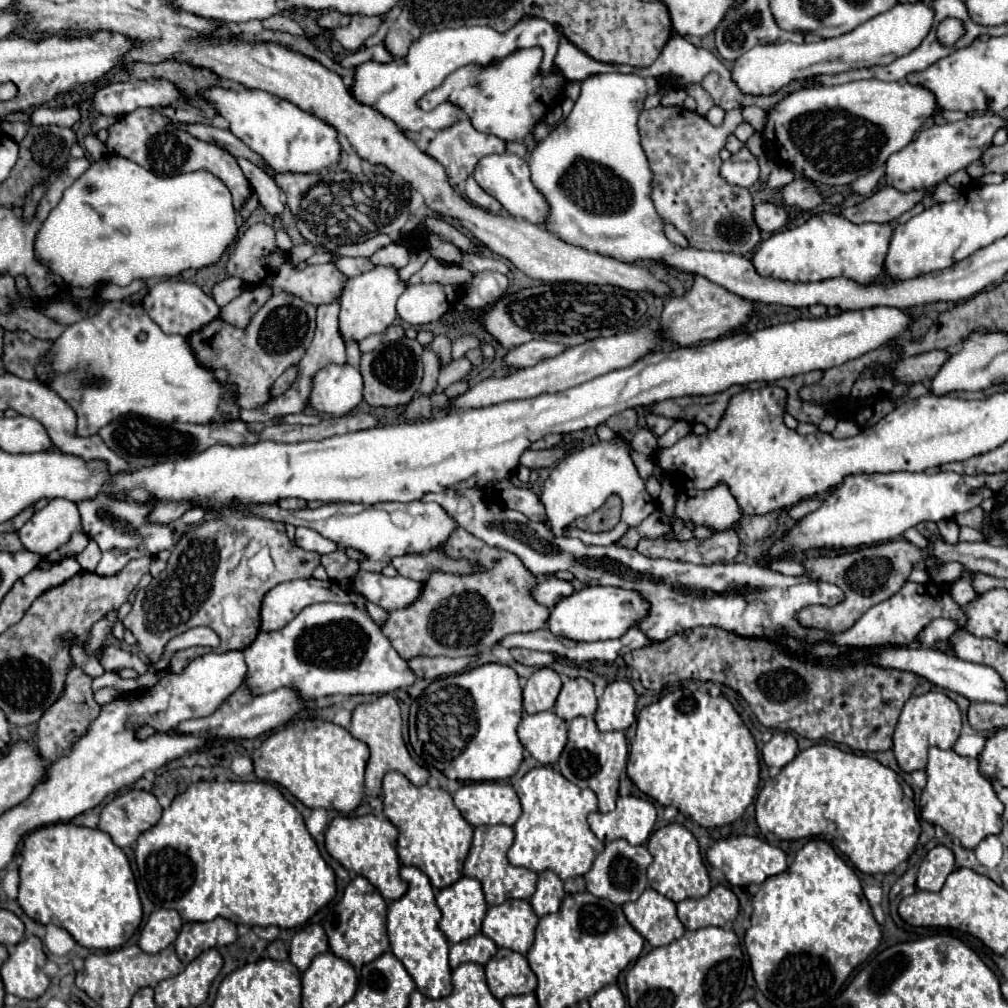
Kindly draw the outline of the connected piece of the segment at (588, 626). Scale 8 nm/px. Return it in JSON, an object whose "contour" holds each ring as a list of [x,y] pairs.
{"contour":[[[585,587],[563,601],[559,601],[547,619],[547,629],[551,633],[573,639],[573,641],[599,641],[599,639],[617,639],[621,637],[629,627],[637,625],[641,617],[645,617],[649,611],[647,601],[635,593],[625,591],[619,587]]]}

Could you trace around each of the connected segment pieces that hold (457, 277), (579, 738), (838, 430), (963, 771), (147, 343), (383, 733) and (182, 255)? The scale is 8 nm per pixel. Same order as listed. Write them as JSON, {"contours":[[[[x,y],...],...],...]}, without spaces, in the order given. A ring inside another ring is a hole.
{"contours":[[[[429,257],[429,261],[421,267],[421,271],[417,271],[407,285],[417,285],[417,283],[453,283],[453,285],[463,285],[467,287],[473,279],[473,273],[459,267],[459,265],[443,265],[437,259]]],[[[577,717],[569,723],[569,737],[567,745],[559,759],[559,773],[567,777],[567,781],[579,785],[581,789],[595,791],[599,799],[599,811],[609,813],[615,809],[617,789],[619,789],[619,775],[627,765],[627,739],[621,731],[603,733],[597,729],[593,717]]],[[[839,421],[837,427],[835,427],[835,431],[831,435],[837,437],[837,439],[845,439],[845,437],[855,437],[859,431],[861,429],[853,421]]],[[[931,747],[927,763],[927,785],[919,799],[921,817],[947,829],[955,839],[961,841],[965,849],[975,849],[985,837],[1001,833],[1003,803],[997,799],[991,781],[981,777],[977,767],[977,759],[961,757],[953,749],[941,751]]],[[[125,301],[107,303],[97,315],[81,319],[73,323],[53,345],[47,355],[51,365],[41,363],[39,373],[41,379],[53,389],[61,399],[65,399],[77,413],[77,433],[83,437],[95,435],[101,427],[105,427],[111,419],[137,413],[153,421],[161,423],[225,423],[227,417],[239,419],[239,405],[235,405],[235,397],[239,397],[239,389],[231,383],[217,381],[211,369],[203,369],[199,361],[195,361],[195,353],[187,349],[187,337],[169,335],[147,315],[141,305],[129,305]],[[57,373],[55,379],[49,381],[49,375]]],[[[381,695],[377,701],[373,703],[365,703],[365,705],[357,705],[355,711],[353,711],[353,719],[351,719],[351,727],[349,727],[349,733],[367,743],[369,747],[369,761],[367,761],[367,769],[365,769],[365,787],[369,789],[369,795],[373,797],[379,797],[381,795],[381,779],[387,771],[399,771],[403,773],[413,785],[421,787],[427,783],[427,777],[429,777],[429,771],[419,767],[407,747],[405,747],[405,741],[403,741],[403,735],[401,735],[401,713],[399,713],[399,705],[397,705],[397,699],[393,695]]],[[[105,155],[101,161],[93,161],[89,171],[83,173],[83,177],[79,177],[69,189],[65,189],[61,203],[49,213],[47,221],[43,223],[41,231],[37,233],[37,241],[35,241],[35,255],[39,261],[43,261],[51,271],[55,271],[57,275],[63,277],[63,281],[71,287],[91,287],[91,285],[99,285],[99,283],[117,283],[117,285],[129,285],[135,279],[149,279],[149,277],[173,277],[179,275],[185,269],[201,269],[207,265],[213,265],[221,259],[221,255],[233,245],[233,241],[237,239],[239,233],[239,225],[237,225],[237,211],[233,207],[231,201],[231,193],[229,189],[223,185],[223,181],[219,181],[213,173],[201,169],[201,171],[193,171],[193,173],[181,173],[175,177],[157,177],[151,175],[147,169],[143,169],[141,165],[119,157],[119,155]]]]}

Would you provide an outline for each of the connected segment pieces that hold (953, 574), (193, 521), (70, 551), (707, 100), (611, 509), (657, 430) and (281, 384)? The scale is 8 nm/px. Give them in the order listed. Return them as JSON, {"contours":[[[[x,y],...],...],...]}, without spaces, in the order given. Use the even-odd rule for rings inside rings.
{"contours":[[[[953,561],[953,563],[947,563],[945,567],[937,569],[937,571],[933,571],[933,569],[929,569],[929,571],[931,571],[931,579],[933,579],[935,583],[945,583],[945,585],[949,585],[949,583],[953,583],[953,581],[959,579],[961,569],[963,569],[963,565],[957,563],[957,561]]],[[[193,507],[193,509],[189,509],[189,511],[181,517],[181,521],[183,521],[185,525],[197,525],[197,523],[203,521],[203,515],[205,515],[205,511],[203,511],[201,507]]],[[[75,531],[73,537],[65,545],[61,545],[59,549],[55,549],[47,559],[55,563],[55,561],[59,561],[63,557],[75,557],[75,555],[79,555],[87,547],[87,543],[89,543],[89,537],[83,531]]],[[[689,85],[689,87],[685,87],[685,91],[697,101],[697,113],[699,115],[707,115],[707,111],[713,107],[713,101],[711,101],[711,97],[709,97],[709,93],[705,93],[701,87],[697,87],[697,85]]],[[[611,495],[603,503],[603,507],[599,507],[597,511],[593,511],[587,517],[579,517],[575,521],[575,527],[585,529],[585,531],[593,531],[593,533],[609,531],[619,523],[619,513],[621,513],[621,499],[619,499],[619,495]]],[[[649,415],[647,417],[647,429],[655,435],[655,437],[661,437],[675,421],[667,421],[665,417],[655,417],[655,415]]],[[[297,366],[287,369],[273,384],[271,395],[277,397],[282,395],[295,381],[297,376]]]]}

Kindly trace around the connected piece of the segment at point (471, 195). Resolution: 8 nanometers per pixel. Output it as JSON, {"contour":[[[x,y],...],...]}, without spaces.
{"contour":[[[473,177],[467,179],[465,197],[467,197],[473,205],[483,207],[483,209],[487,209],[487,211],[491,211],[491,213],[501,213],[501,211],[503,211],[503,205],[501,205],[495,197],[491,197],[489,193],[485,193],[485,191],[477,185],[477,181],[475,181]]]}

